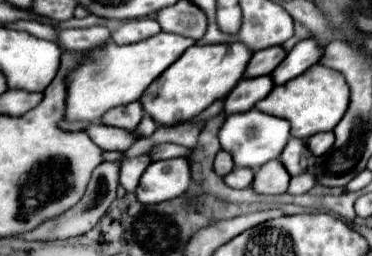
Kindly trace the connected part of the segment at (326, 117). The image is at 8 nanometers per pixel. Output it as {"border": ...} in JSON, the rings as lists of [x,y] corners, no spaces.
{"border":[[[320,63],[308,67],[302,75],[290,79],[284,85],[276,85],[262,101],[258,101],[254,107],[258,107],[262,113],[270,113],[282,119],[288,119],[292,129],[290,135],[298,139],[308,139],[310,135],[332,131],[342,115],[346,113],[350,103],[350,87],[340,71],[322,67]]]}

